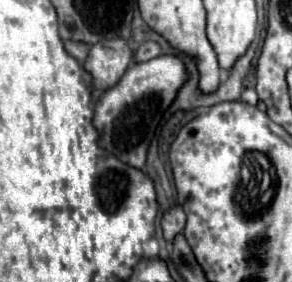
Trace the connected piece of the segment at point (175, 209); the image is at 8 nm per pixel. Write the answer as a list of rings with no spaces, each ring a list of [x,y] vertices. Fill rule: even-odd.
[[[171,206],[169,210],[165,210],[163,218],[161,218],[161,228],[165,234],[165,240],[171,242],[175,234],[183,232],[185,228],[185,212],[181,206]]]

